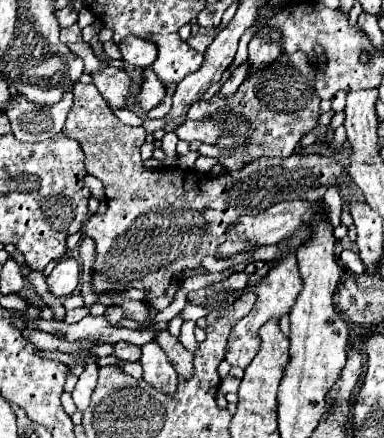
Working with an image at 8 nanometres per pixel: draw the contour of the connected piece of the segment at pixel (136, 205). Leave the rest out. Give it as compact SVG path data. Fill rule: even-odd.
M77 82L73 94L75 102L61 132L67 138L79 140L85 152L85 168L103 182L107 198L107 212L91 216L83 226L85 234L97 242L97 292L125 290L131 286L147 290L147 300L163 296L167 286L179 282L179 274L199 266L197 258L213 256L219 250L223 230L239 214L257 214L283 200L317 200L323 198L331 184L337 182L341 186L341 166L333 158L317 154L259 158L259 162L235 174L225 172L217 178L179 168L149 172L143 168L139 156L145 128L121 124L91 84Z

